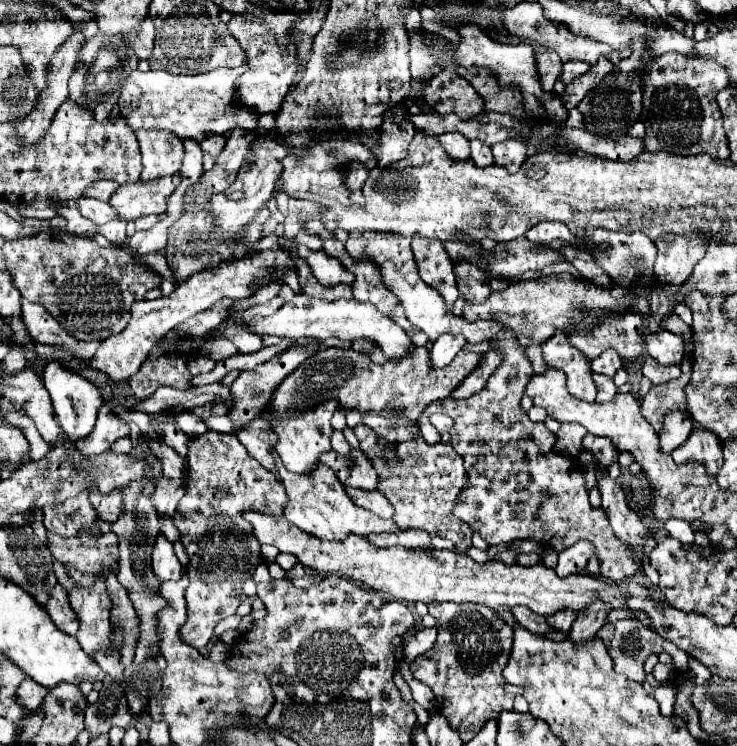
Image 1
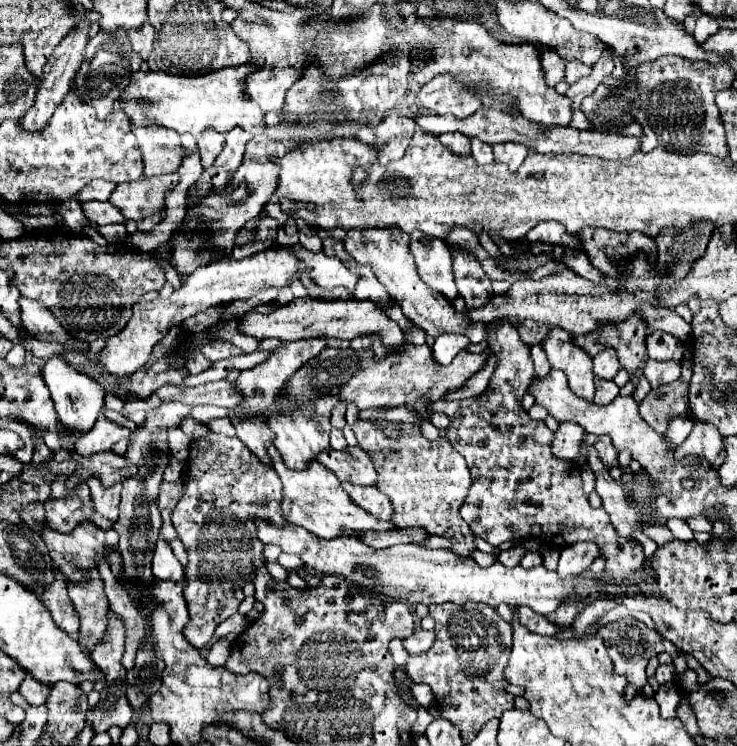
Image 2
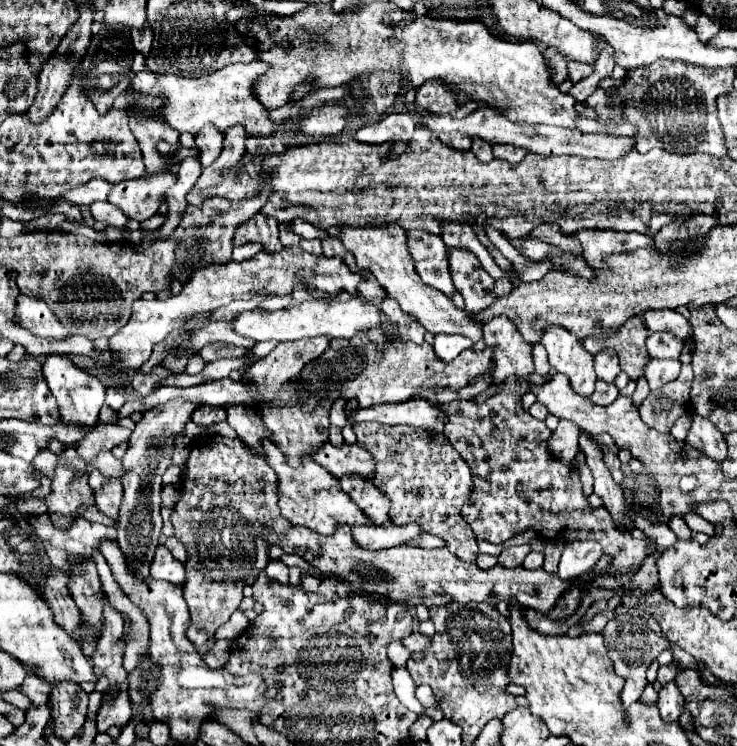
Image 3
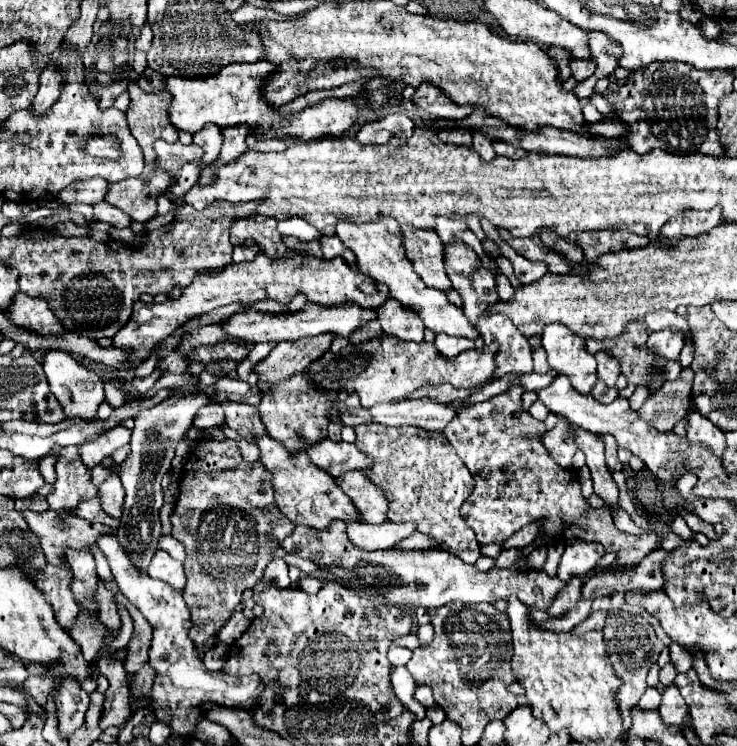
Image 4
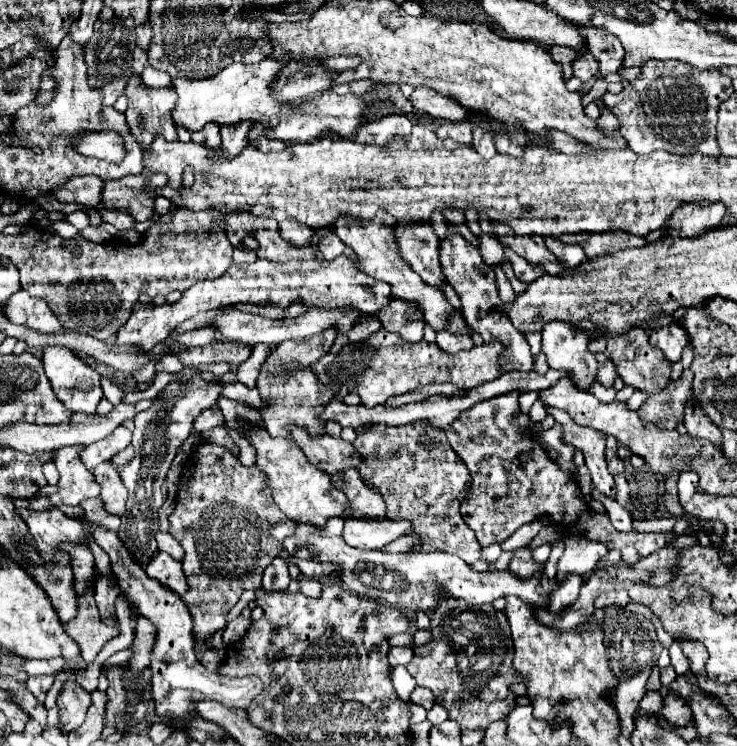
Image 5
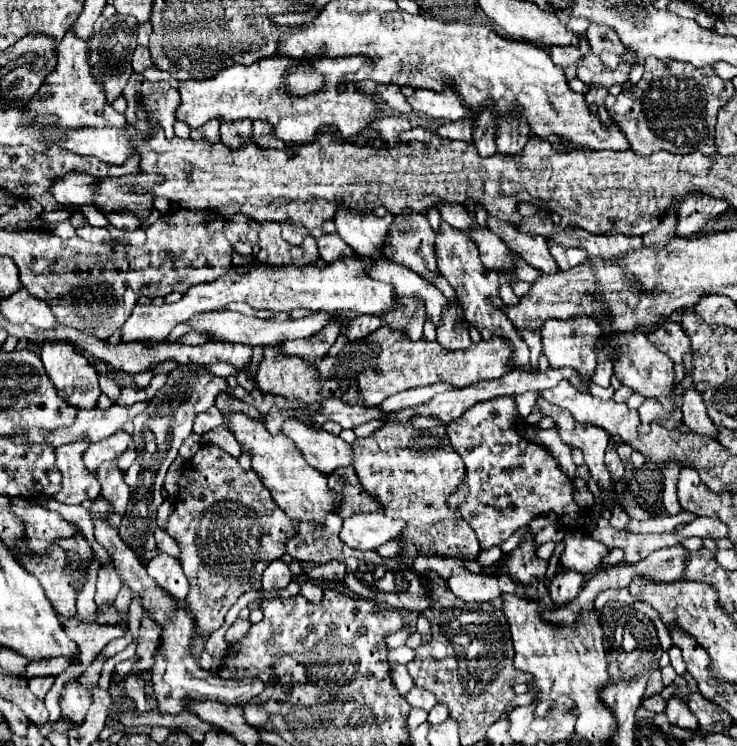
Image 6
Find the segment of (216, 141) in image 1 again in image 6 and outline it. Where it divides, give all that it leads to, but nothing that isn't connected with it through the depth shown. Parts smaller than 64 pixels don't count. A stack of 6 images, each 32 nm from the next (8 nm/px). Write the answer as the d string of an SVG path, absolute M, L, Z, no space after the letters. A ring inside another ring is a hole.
M208 120L206 124L192 128L190 130L190 138L192 140L200 140L200 138L208 138L208 140L220 140L220 120Z

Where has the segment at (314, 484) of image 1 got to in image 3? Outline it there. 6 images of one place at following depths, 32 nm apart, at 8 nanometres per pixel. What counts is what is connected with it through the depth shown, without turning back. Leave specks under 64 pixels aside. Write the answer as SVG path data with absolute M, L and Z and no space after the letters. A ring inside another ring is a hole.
M262 440L262 454L264 462L276 472L278 476L278 506L284 518L288 518L294 526L306 526L312 528L314 532L320 534L332 534L338 522L344 522L348 526L352 524L372 524L364 520L364 514L352 500L342 492L338 480L330 474L324 472L308 454L302 456L300 466L290 466L284 452L272 442L272 440Z

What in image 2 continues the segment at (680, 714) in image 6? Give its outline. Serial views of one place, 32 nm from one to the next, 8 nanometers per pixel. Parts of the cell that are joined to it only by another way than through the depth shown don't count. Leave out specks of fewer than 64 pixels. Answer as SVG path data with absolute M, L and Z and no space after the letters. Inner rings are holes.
M668 682L668 684L662 684L658 690L656 690L656 702L660 706L660 714L668 720L668 718L676 718L676 710L678 710L678 704L682 700L682 694L676 686L676 682Z

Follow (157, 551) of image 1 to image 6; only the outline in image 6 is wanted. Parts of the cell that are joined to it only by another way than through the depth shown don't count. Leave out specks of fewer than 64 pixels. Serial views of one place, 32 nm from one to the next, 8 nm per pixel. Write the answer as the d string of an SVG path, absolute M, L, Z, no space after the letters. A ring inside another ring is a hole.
M158 554L156 558L152 558L146 564L146 570L148 570L148 576L156 582L156 586L164 594L168 594L176 602L184 604L184 598L190 590L190 582L184 576L184 572L182 572L176 558L172 558L168 554Z

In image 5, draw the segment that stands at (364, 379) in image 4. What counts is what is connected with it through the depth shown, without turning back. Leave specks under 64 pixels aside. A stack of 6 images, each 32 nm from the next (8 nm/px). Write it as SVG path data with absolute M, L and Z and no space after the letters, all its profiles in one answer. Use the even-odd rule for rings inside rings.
M380 328L368 340L358 344L346 344L338 354L326 354L310 368L316 372L320 382L336 382L340 386L344 384L350 388L358 388L362 404L374 406L386 402L390 396L404 394L432 382L452 382L460 390L466 390L480 382L494 380L502 374L500 368L502 352L504 352L504 344L492 340L490 344L474 346L466 352L444 354L436 344L428 344L424 340L412 344L402 340L400 334Z

